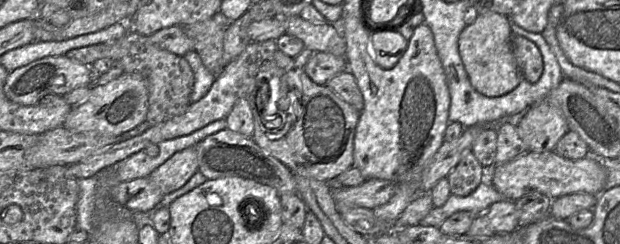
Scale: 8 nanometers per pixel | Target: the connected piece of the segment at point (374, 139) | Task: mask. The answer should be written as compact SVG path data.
M360 17L359 21L361 26L357 27L356 31L344 34L347 70L354 75L364 99L364 108L355 129L353 166L360 170L366 180L382 179L395 183L395 192L391 199L373 209L380 221L394 224L408 204L421 194L422 172L444 143L445 130L449 124L451 98L446 75L434 43L434 35L427 24L416 27L399 62L392 69L383 69L377 65L372 54L370 40L373 34Z

